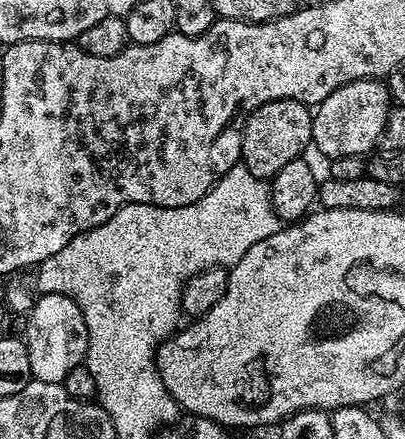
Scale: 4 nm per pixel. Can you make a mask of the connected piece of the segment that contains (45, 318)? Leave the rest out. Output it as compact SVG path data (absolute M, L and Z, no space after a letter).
M63 294L35 297L34 306L28 310L24 341L28 348L28 361L32 363L34 381L65 383L68 372L86 361L88 324L84 324L84 312L80 312L76 300Z

